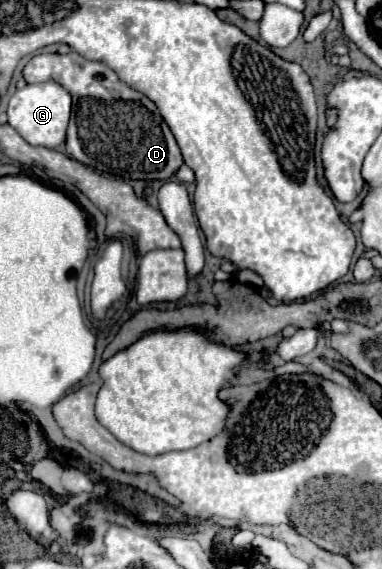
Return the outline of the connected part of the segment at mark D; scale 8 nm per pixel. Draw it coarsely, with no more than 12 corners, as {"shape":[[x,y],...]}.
{"shape":[[37,53],[73,97],[67,155],[121,179],[183,163],[157,105],[101,61]]}

